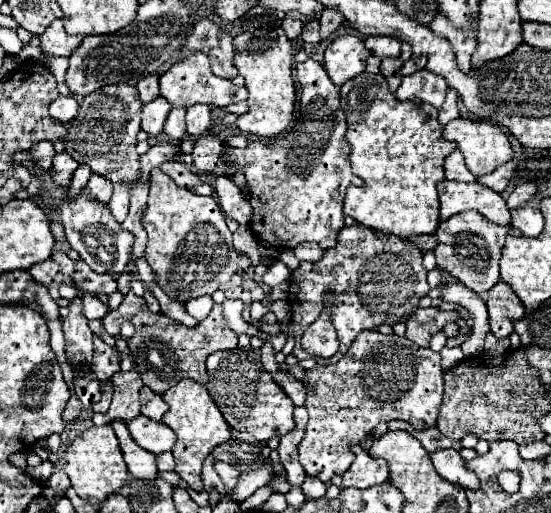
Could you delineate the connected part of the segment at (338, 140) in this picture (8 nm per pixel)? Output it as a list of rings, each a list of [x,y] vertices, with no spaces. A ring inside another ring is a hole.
[[[308,58],[302,64],[296,64],[296,86],[300,88],[300,108],[296,114],[296,122],[290,132],[286,132],[276,142],[254,142],[250,140],[246,148],[224,148],[222,160],[236,170],[242,170],[246,176],[246,184],[250,188],[250,204],[252,204],[252,234],[266,242],[272,248],[296,248],[302,242],[318,242],[322,248],[332,248],[336,244],[336,236],[344,226],[342,202],[348,186],[360,186],[362,180],[354,176],[350,168],[350,146],[346,144],[346,116],[340,108],[338,88],[330,82],[322,64]]]

